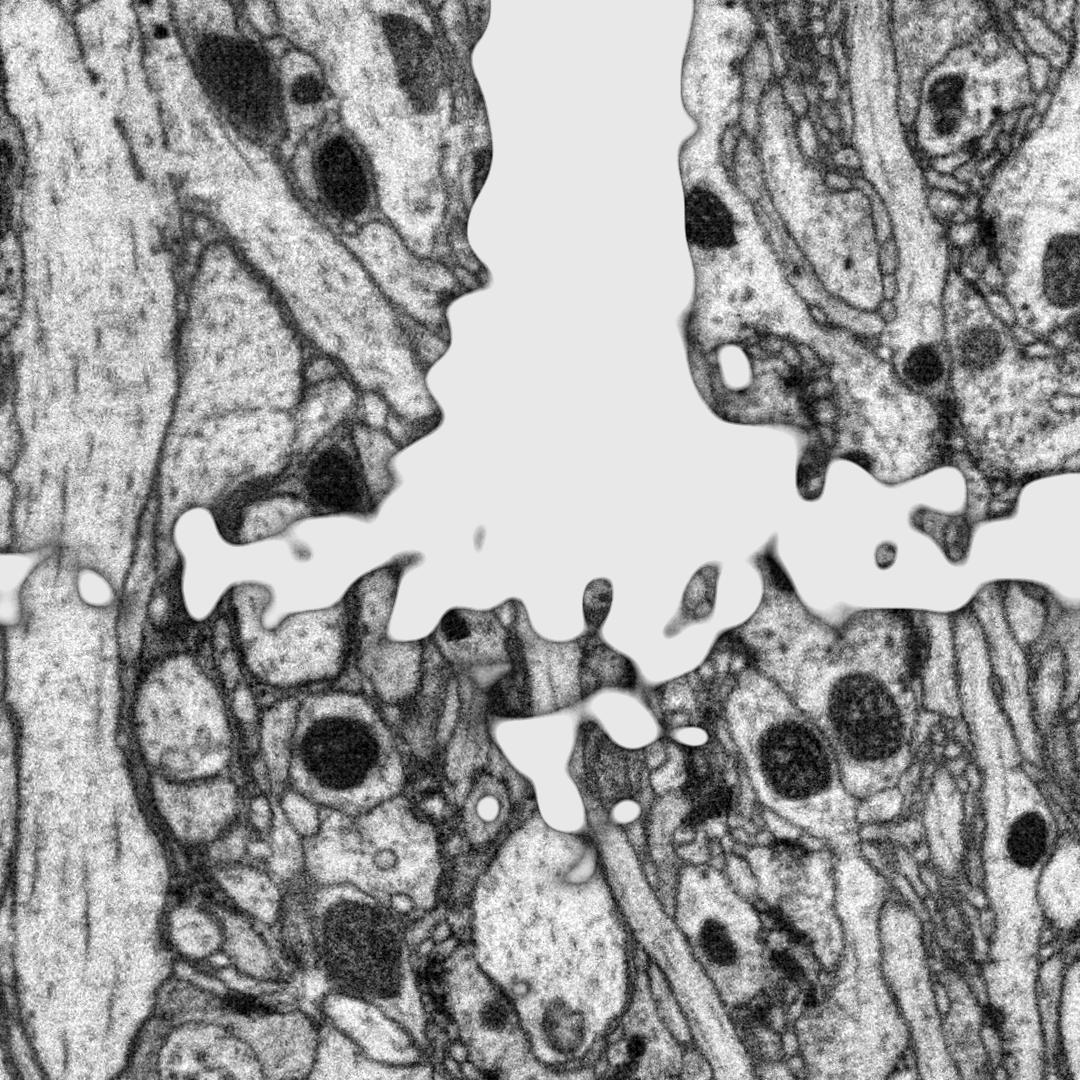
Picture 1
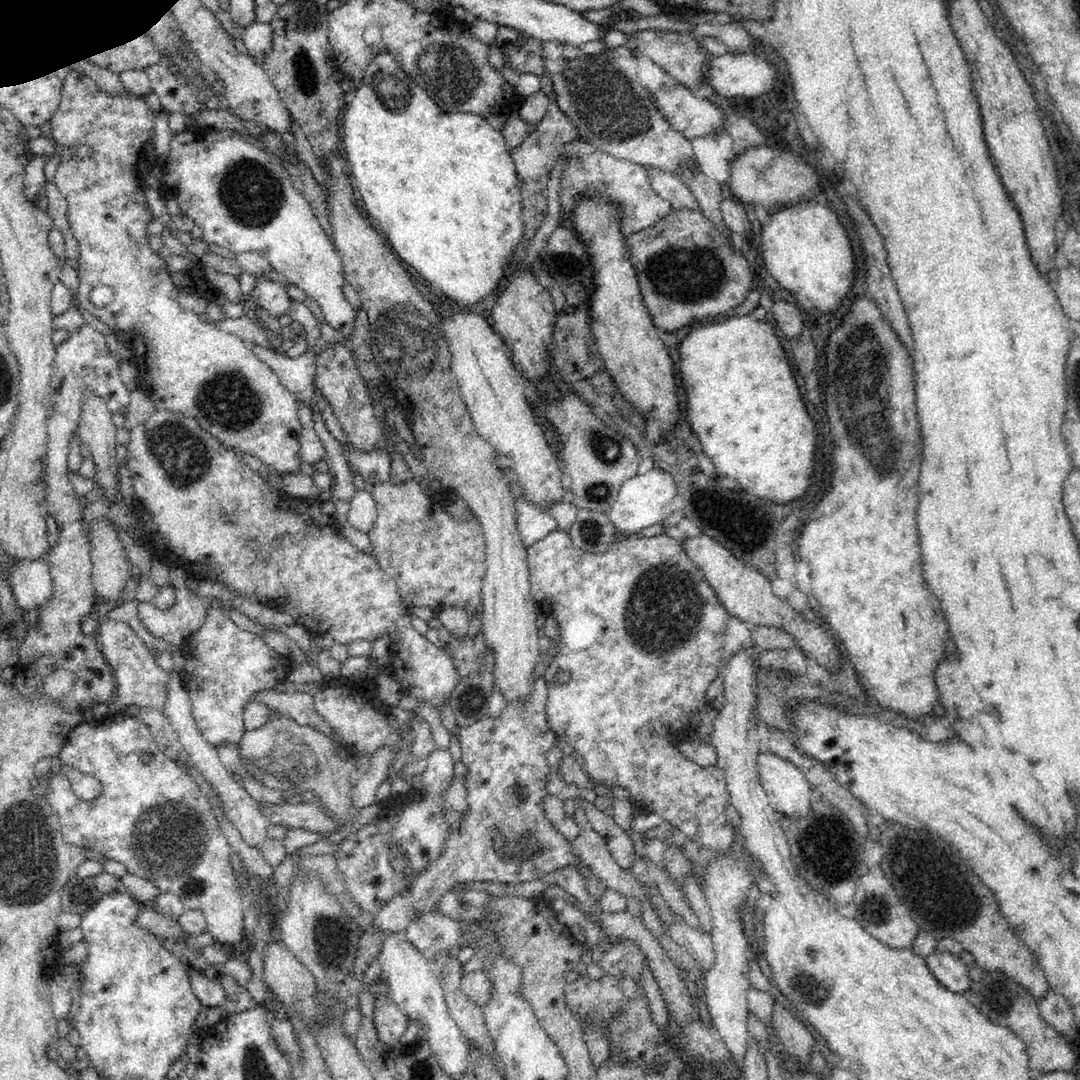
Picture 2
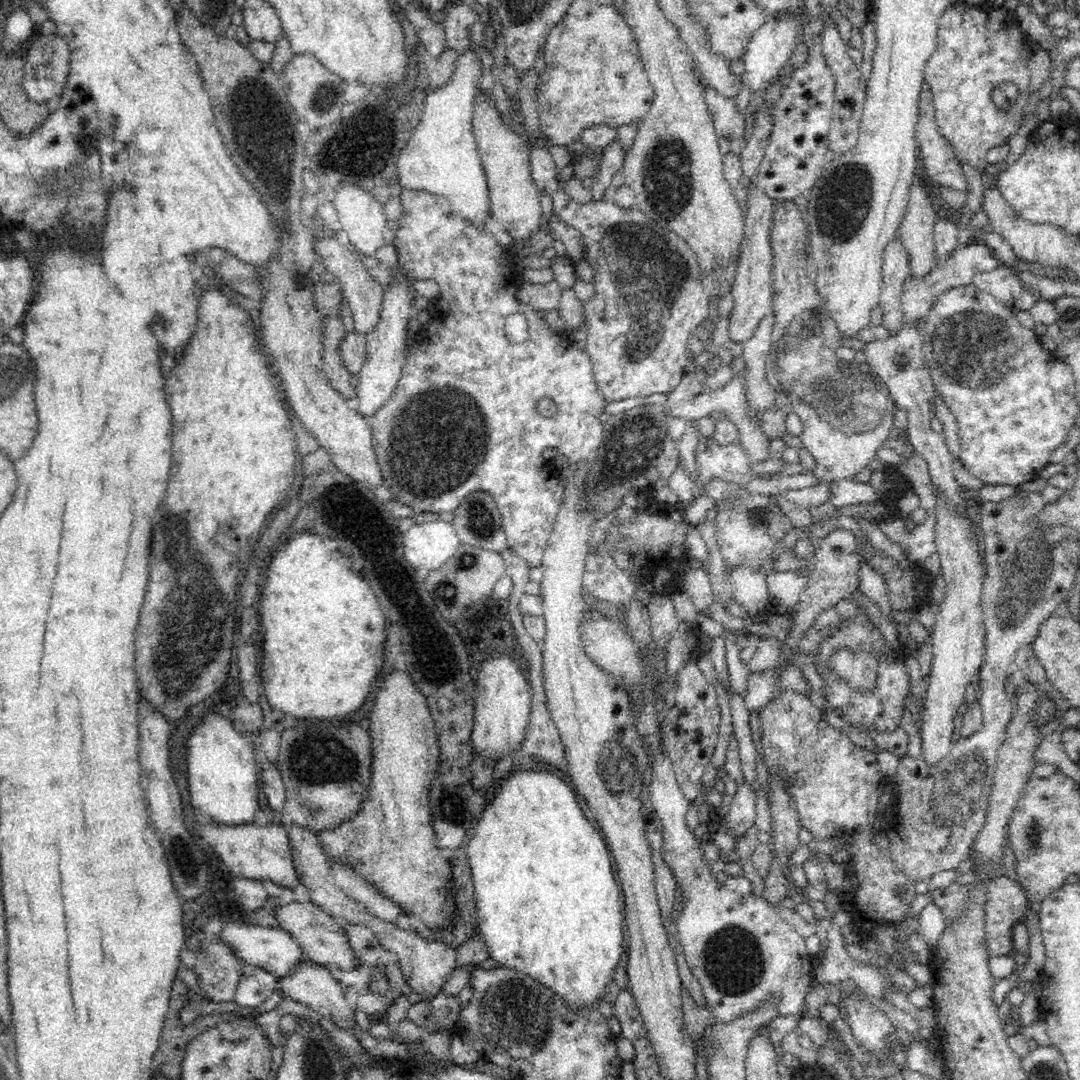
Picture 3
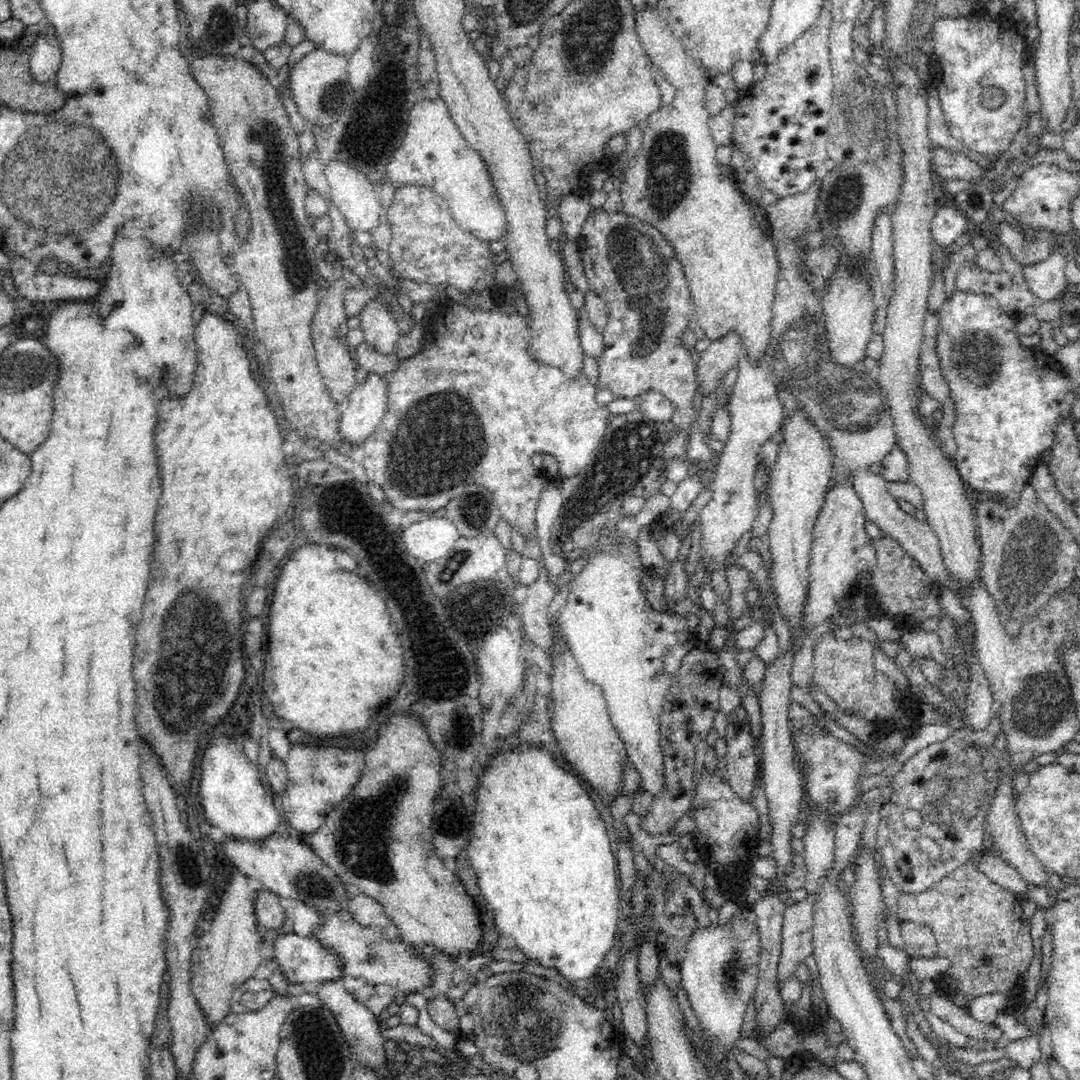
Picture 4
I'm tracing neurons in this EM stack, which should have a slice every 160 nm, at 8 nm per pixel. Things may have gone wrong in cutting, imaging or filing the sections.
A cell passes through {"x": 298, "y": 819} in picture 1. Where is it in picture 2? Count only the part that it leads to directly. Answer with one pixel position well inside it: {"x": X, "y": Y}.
{"x": 669, "y": 187}

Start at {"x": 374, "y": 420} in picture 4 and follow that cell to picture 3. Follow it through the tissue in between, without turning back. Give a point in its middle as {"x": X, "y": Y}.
{"x": 386, "y": 346}

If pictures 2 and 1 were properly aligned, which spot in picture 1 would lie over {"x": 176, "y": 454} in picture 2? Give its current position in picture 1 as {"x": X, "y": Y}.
{"x": 866, "y": 723}

